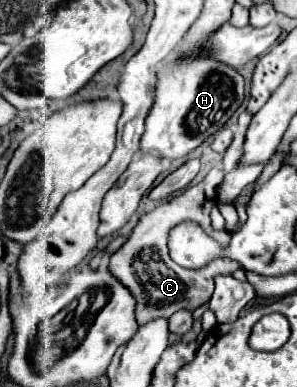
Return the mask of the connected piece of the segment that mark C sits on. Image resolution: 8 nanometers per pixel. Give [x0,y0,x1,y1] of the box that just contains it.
[109,164,237,324]

